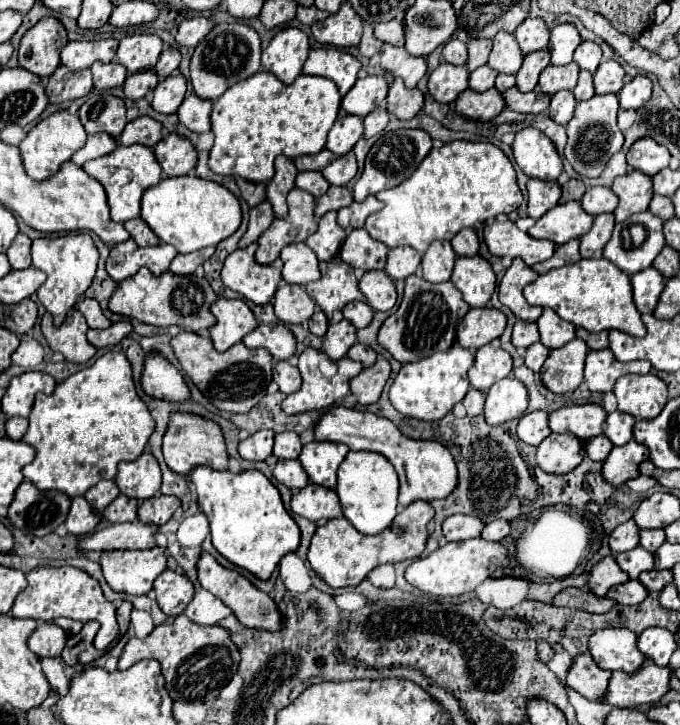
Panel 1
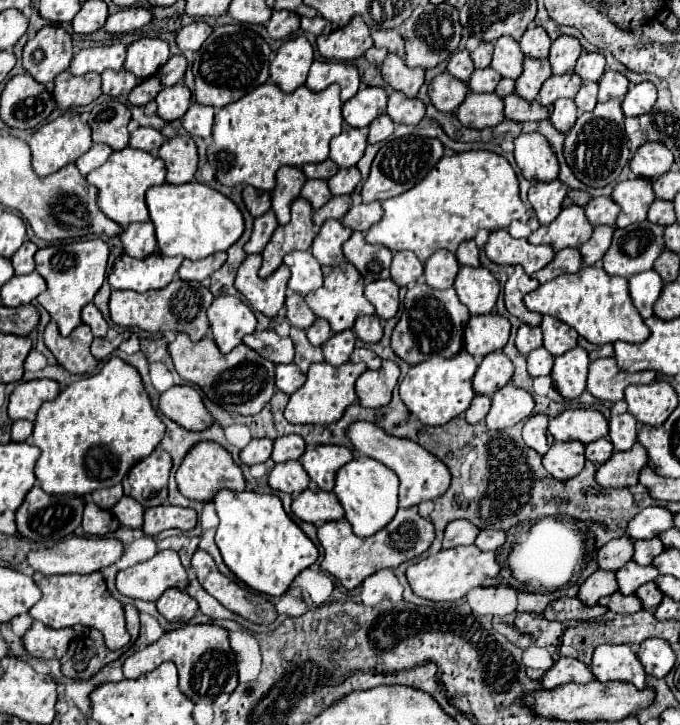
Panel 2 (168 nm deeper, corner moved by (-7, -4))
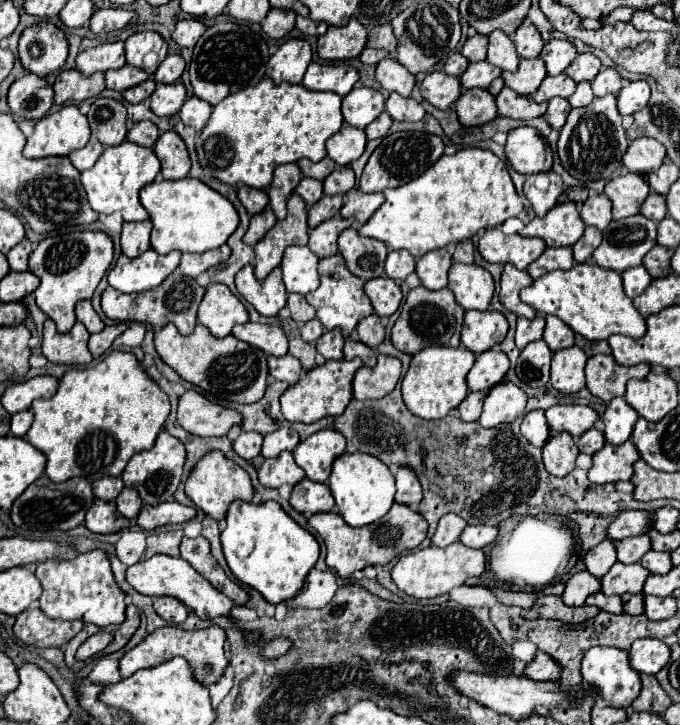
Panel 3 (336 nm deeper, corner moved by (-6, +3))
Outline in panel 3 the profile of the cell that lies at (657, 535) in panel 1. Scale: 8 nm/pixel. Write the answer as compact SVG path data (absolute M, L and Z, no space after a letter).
M647 534L635 536L635 538L625 538L621 542L615 542L617 548L617 560L623 564L633 564L639 562L645 552L651 550L651 540Z

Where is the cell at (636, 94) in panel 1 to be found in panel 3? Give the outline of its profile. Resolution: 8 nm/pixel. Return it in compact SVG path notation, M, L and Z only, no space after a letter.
M637 80L637 82L629 82L621 88L619 96L617 96L617 106L619 112L625 114L635 114L637 110L645 108L645 104L649 102L649 84L645 80Z

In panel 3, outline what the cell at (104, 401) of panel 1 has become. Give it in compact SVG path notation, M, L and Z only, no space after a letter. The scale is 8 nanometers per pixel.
M115 350L93 368L67 370L53 398L33 400L35 420L27 440L47 456L45 474L51 482L75 476L95 482L109 474L121 476L133 454L153 448L169 412L169 396L149 378L137 358Z

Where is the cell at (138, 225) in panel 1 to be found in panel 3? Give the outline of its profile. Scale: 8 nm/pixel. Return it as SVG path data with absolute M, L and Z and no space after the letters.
M125 222L123 232L121 232L121 248L127 258L137 258L145 250L151 248L149 244L149 234L151 234L151 222Z

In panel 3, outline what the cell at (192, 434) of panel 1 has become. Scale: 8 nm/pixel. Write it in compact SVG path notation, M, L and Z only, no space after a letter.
M209 452L207 456L203 456L199 460L199 464L195 466L195 470L191 472L191 476L185 482L185 494L195 502L197 508L201 508L207 516L211 516L213 520L223 520L225 512L229 510L229 504L233 500L241 500L241 502L251 502L253 500L253 486L249 480L249 474L239 468L235 462L227 460L221 452Z

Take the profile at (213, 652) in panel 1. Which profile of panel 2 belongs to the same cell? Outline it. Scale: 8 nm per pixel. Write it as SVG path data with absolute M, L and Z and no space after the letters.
M214 623L210 625L184 625L180 629L164 633L156 643L134 651L124 661L124 677L136 679L142 673L148 673L162 665L164 661L172 661L178 669L180 691L190 697L194 703L214 703L218 695L232 693L238 687L238 671L236 671L236 655L228 643L228 631Z

